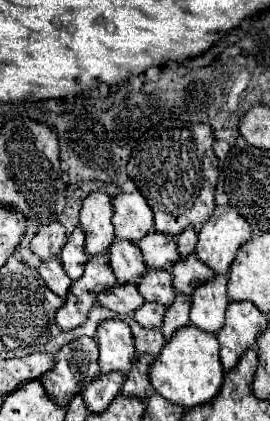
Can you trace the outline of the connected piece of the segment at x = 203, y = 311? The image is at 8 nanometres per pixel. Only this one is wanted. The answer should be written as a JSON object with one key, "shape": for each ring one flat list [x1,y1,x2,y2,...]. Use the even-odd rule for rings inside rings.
{"shape":[[216,274,192,292,190,322,206,332,216,334,224,324,224,310,228,304,226,276]]}

